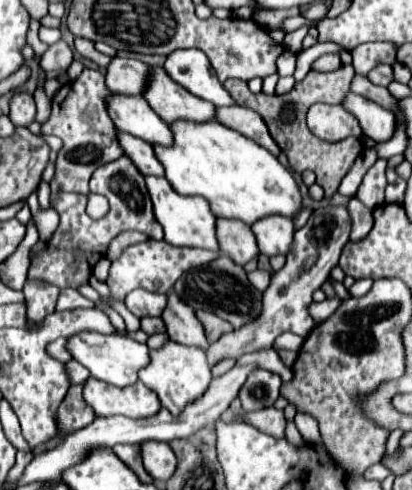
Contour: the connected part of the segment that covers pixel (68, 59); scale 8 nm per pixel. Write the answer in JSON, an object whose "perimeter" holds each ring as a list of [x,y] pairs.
{"perimeter":[[[59,42],[49,46],[49,50],[41,56],[39,64],[43,70],[55,70],[57,78],[61,80],[71,62],[73,62],[73,50],[65,42]]]}

